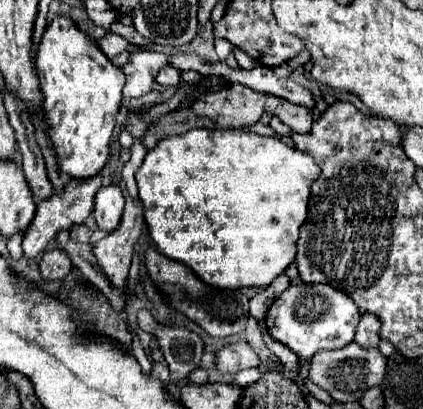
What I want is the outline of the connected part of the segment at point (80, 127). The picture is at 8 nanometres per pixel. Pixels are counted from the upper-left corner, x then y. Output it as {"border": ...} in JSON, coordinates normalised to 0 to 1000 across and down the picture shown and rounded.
{"border":[[[151,39],[109,64],[85,132],[85,171],[104,235],[104,298],[113,303],[113,337],[132,372],[142,425],[184,440],[236,425],[260,381],[260,337],[298,200],[293,176],[236,127],[217,93]]]}

